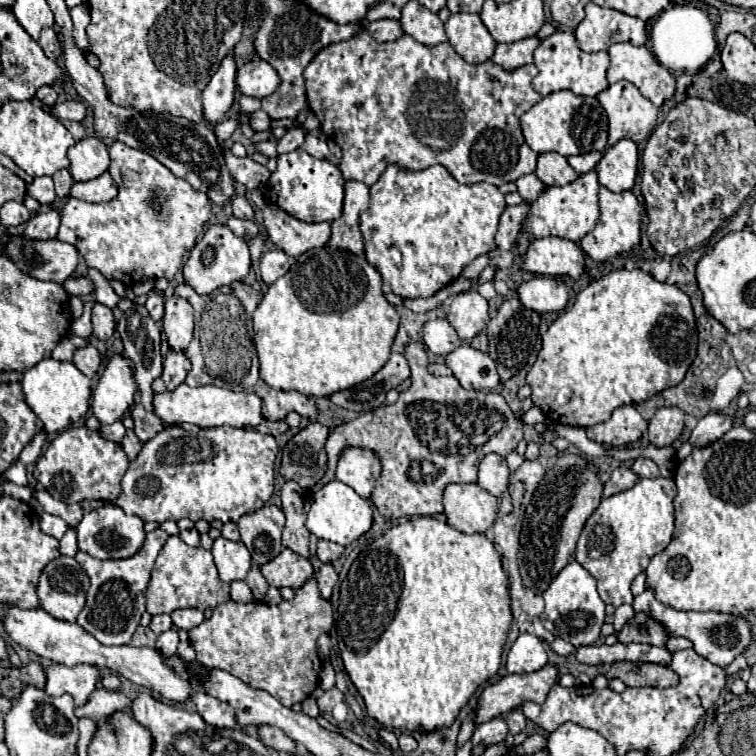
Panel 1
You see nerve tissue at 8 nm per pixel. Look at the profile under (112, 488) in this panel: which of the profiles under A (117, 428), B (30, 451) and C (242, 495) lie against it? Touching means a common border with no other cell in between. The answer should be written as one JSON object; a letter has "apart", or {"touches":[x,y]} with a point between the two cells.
{"A":{"touches":[107,438]},"B":{"touches":[42,451]},"C":{"touches":[121,483]}}

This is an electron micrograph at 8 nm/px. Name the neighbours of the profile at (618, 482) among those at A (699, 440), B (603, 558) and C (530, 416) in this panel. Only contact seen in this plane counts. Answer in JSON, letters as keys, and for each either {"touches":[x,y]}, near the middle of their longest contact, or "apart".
{"A":"apart","B":{"touches":[622,491]},"C":"apart"}

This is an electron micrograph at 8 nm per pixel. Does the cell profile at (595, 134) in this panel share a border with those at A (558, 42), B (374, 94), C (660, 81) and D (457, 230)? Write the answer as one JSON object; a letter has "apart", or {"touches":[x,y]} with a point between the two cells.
{"A":{"touches":[571,91]},"B":{"touches":[521,130]},"C":"apart","D":"apart"}

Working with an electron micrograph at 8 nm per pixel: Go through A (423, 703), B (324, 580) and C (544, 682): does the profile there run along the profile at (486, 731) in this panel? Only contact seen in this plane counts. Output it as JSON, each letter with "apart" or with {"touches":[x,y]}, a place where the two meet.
{"A":"apart","B":"apart","C":{"touches":[490,719]}}

